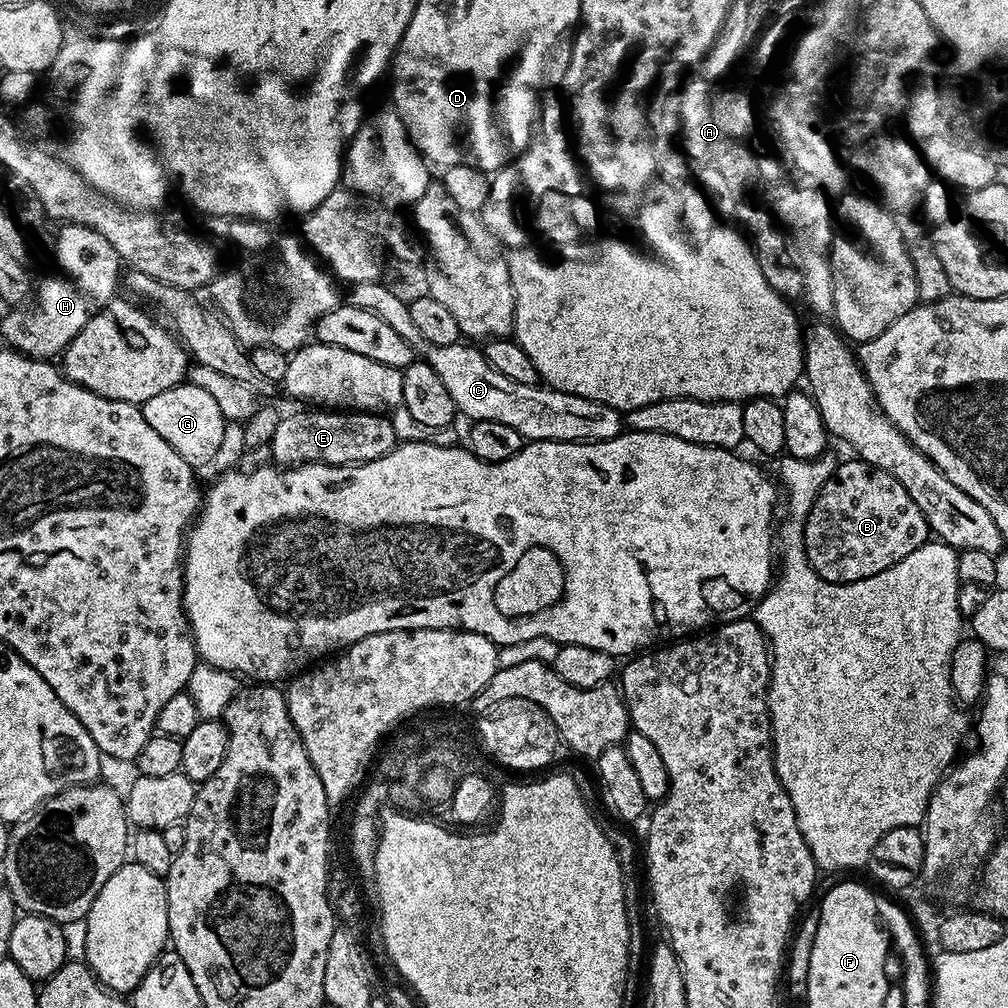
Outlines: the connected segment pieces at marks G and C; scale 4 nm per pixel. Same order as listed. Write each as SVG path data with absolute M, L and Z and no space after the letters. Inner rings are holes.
M181 382L162 394L154 394L143 406L146 422L158 430L158 434L187 463L193 466L208 466L218 446L221 445L225 416L202 386Z
M382 282L354 284L348 292L347 303L378 314L410 345L413 353L419 359L425 360L434 370L434 374L438 374L438 378L442 378L442 386L446 386L450 398L454 398L454 406L461 417L468 416L469 421L489 420L514 426L514 430L518 430L518 434L528 442L602 442L625 431L624 417L617 408L594 402L590 398L582 398L578 394L566 394L557 388L541 386L539 383L522 385L521 382L499 373L485 358L483 351L471 343L457 342L450 346L434 346L426 342L411 321L408 305L400 302Z

